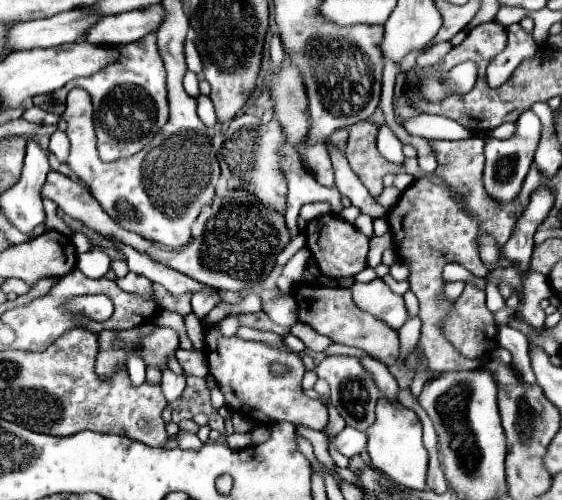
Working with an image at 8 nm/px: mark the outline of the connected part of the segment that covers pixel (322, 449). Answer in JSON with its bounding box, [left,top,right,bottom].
[296,427,334,469]

